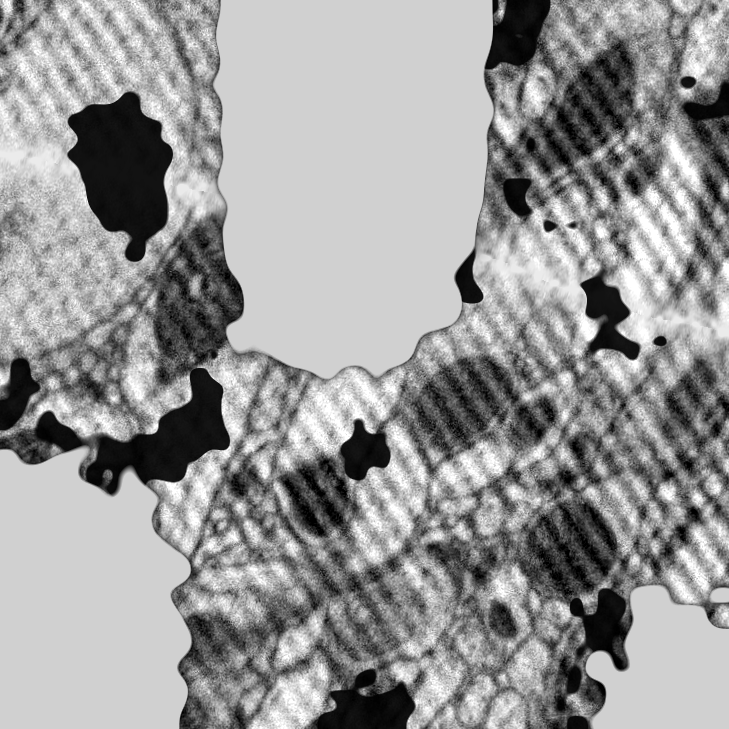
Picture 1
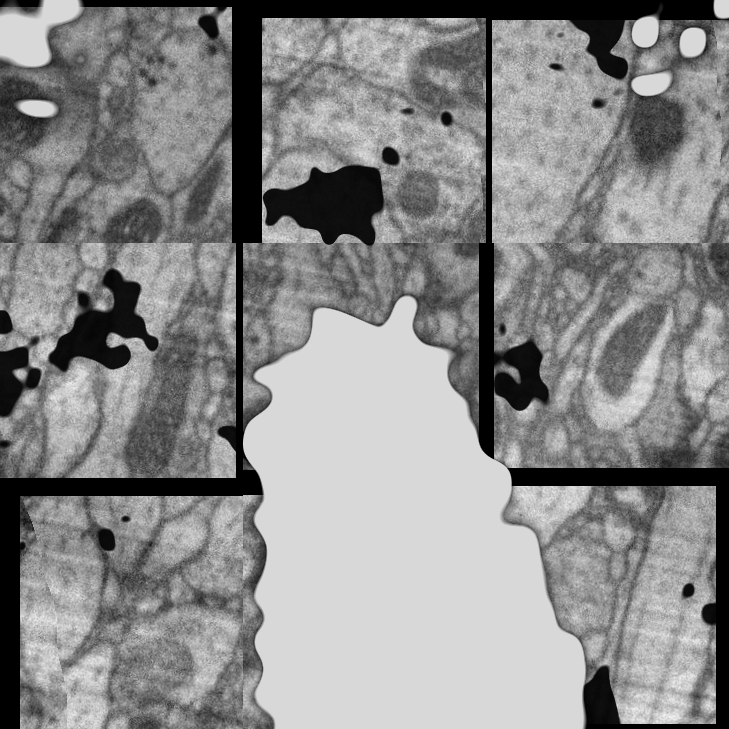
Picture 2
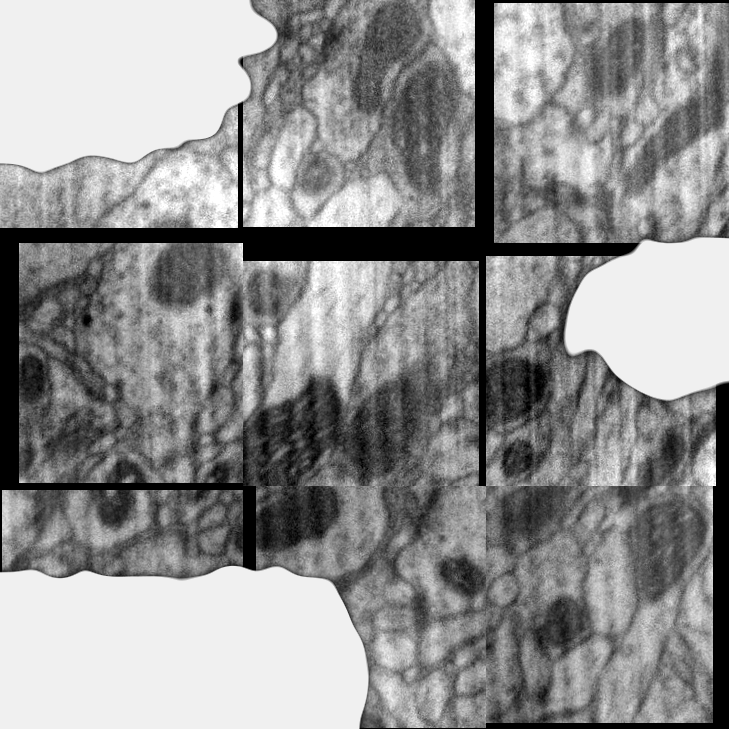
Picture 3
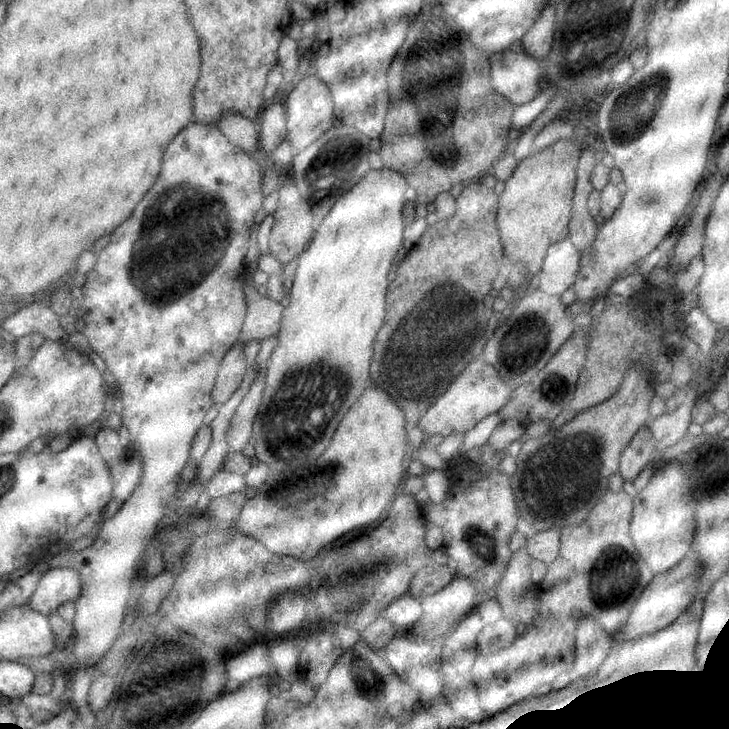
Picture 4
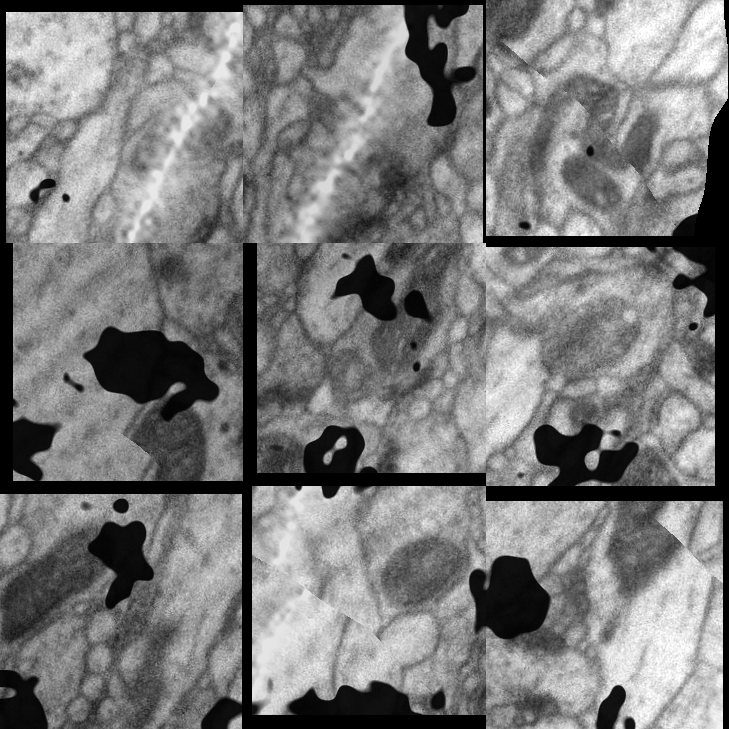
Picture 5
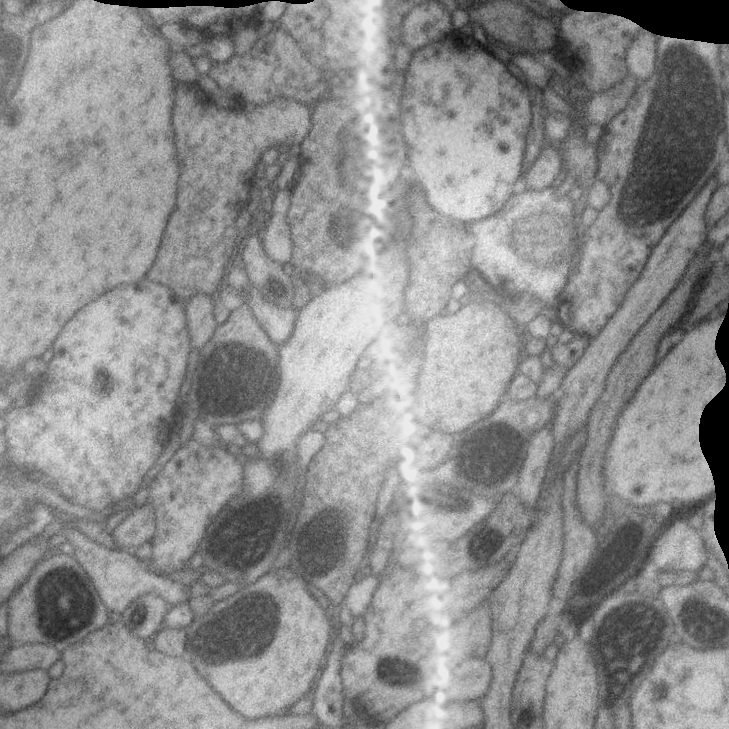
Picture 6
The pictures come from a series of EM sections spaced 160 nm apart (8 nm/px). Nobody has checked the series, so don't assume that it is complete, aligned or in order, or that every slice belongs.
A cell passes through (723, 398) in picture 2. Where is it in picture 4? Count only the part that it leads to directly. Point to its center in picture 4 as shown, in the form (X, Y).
(538, 42)

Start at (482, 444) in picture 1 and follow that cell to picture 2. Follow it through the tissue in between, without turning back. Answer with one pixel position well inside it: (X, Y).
(181, 539)

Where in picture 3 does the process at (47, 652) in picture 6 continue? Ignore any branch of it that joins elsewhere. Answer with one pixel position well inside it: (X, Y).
(50, 568)

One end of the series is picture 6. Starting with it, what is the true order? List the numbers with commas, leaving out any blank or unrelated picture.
6, 3, 4, 1, 5, 2

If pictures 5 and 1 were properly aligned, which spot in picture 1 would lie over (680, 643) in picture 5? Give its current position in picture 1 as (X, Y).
(239, 403)

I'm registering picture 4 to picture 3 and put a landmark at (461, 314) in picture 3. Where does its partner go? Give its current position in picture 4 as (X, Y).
(477, 252)

